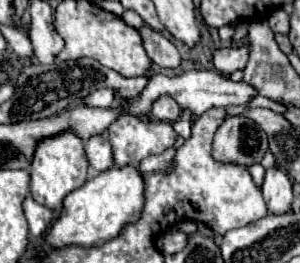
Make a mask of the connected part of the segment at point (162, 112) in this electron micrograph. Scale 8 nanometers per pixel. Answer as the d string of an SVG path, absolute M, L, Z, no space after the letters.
M162 96L162 98L154 100L152 110L150 110L150 116L156 118L156 120L162 120L162 122L174 122L174 120L178 120L180 112L182 112L182 110L180 110L180 106L174 102L174 98Z

